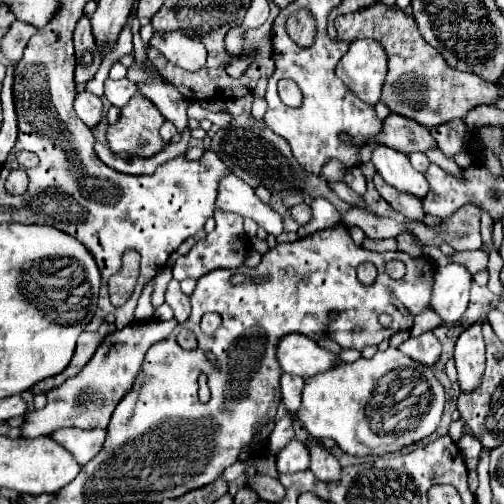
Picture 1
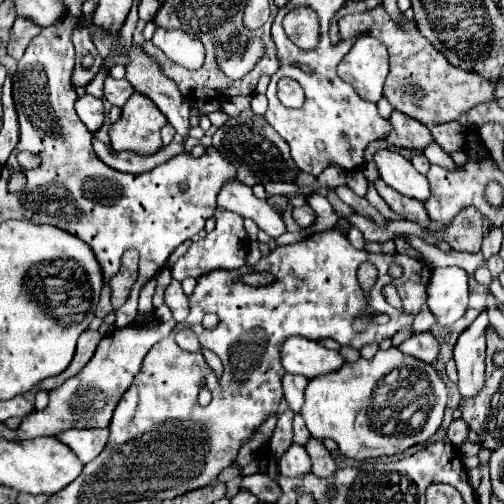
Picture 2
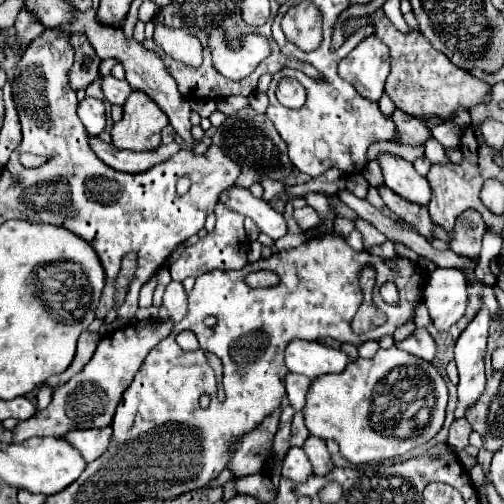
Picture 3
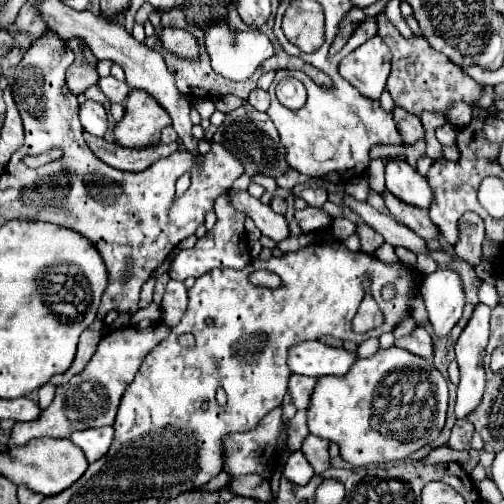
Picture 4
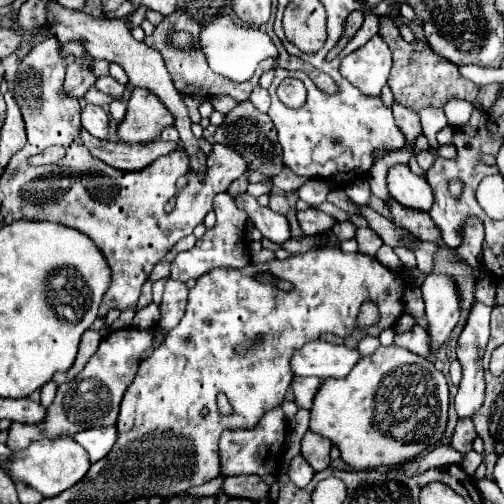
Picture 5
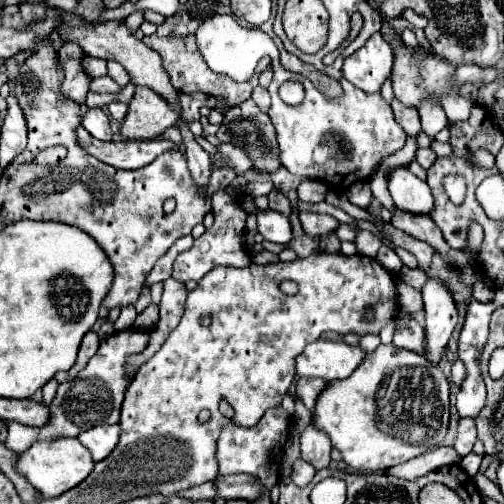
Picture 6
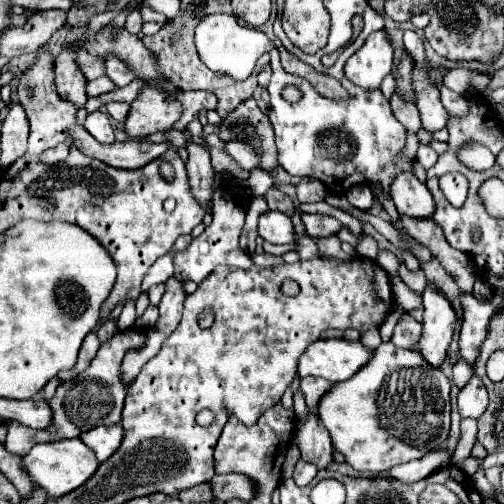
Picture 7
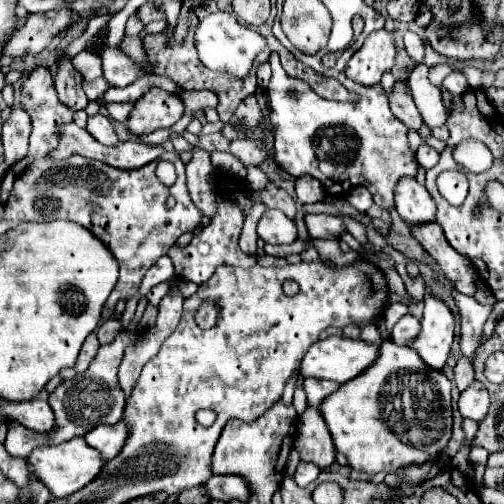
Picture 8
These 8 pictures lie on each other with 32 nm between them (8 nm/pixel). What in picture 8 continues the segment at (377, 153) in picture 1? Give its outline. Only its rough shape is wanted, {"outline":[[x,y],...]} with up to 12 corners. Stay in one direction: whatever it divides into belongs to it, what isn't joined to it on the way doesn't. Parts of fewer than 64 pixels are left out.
{"outline":[[414,178],[396,186],[396,210],[410,224],[436,220],[436,204]]}

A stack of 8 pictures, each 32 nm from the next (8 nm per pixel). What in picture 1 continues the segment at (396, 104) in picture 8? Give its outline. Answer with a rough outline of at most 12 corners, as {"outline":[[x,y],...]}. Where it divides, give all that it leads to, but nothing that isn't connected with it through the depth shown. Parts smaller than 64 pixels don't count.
{"outline":[[390,114],[374,142],[388,140],[404,154],[436,146],[428,128]]}

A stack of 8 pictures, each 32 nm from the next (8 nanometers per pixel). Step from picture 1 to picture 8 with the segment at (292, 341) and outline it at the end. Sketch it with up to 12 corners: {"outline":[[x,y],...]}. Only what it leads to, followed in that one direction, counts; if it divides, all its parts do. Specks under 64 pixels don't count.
{"outline":[[328,336],[302,358],[302,376],[338,384],[376,362],[380,346]]}

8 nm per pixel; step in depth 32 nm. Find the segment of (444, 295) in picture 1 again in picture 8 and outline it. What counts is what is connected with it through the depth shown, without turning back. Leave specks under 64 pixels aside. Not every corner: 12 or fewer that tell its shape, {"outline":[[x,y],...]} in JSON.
{"outline":[[424,296],[422,328],[408,344],[432,370],[442,370],[454,340],[446,304]]}

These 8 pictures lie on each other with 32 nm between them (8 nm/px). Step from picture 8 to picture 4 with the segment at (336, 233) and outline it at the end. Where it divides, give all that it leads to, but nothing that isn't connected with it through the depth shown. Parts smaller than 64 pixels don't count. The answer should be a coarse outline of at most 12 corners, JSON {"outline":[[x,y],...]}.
{"outline":[[312,206],[296,210],[304,234],[324,230],[332,224],[326,212]]}

